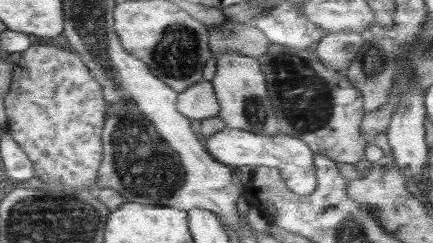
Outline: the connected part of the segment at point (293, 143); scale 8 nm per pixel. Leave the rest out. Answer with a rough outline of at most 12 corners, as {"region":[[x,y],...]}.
{"region":[[223,129],[202,138],[236,169],[279,169],[287,188],[317,187],[314,152],[293,135]]}

